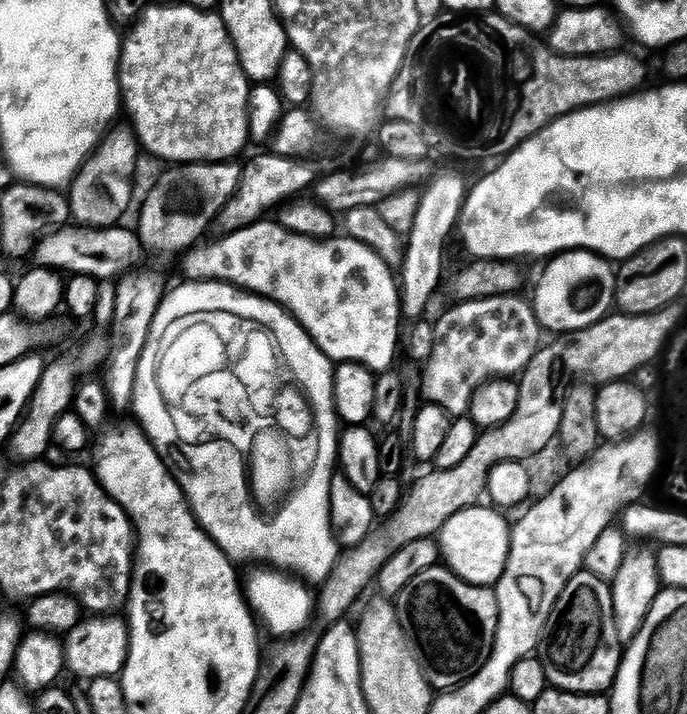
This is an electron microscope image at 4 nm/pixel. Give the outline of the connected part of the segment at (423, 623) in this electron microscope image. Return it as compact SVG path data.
M447 566L422 570L394 598L396 613L402 622L402 630L413 645L426 657L424 676L436 690L451 690L474 678L490 658L494 650L494 638L498 634L498 602L491 587L468 584L461 576L455 576Z

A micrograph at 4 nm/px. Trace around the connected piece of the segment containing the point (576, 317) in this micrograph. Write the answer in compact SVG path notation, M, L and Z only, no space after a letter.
M573 249L559 253L547 264L530 300L543 331L574 334L611 313L615 305L616 272L605 257L587 249Z

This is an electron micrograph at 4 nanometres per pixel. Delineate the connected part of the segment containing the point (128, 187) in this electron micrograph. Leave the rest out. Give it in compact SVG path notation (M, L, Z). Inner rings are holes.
M113 127L105 135L104 139L96 145L95 152L88 157L88 161L80 167L76 173L75 180L71 181L70 203L72 205L71 219L77 225L86 228L111 228L119 225L120 220L128 212L128 207L132 204L132 175L136 172L136 159L142 156L142 145L136 139L136 133L131 127L119 128Z

